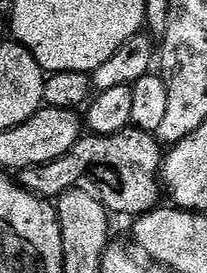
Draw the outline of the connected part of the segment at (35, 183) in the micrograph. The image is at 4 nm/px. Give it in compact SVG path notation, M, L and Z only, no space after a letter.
M127 127L112 135L83 135L60 159L21 170L16 180L29 193L43 199L57 199L70 189L89 187L111 214L123 213L129 219L143 217L159 208L164 197L160 180L164 149L157 136Z

